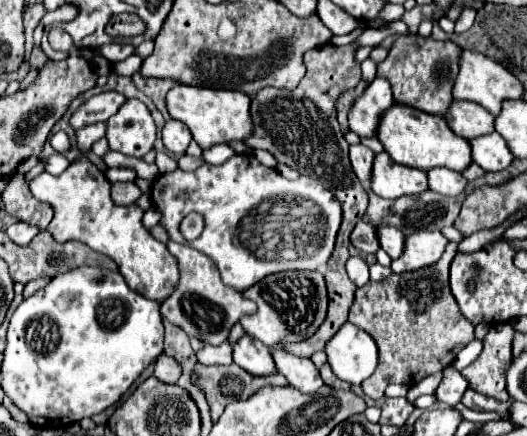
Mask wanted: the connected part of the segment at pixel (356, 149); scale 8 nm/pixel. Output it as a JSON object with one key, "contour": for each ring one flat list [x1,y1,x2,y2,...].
{"contour":[[362,144,350,146,350,162,354,168,354,174,362,182,364,188,370,186,370,174,372,174,372,162,374,162,374,152]]}

